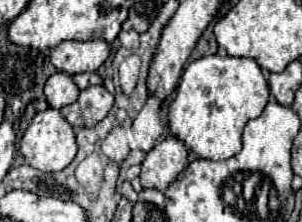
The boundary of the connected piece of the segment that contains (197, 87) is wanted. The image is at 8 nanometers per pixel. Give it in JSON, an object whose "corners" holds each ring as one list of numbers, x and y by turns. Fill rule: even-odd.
{"corners":[[211,55,201,57,189,63,177,85,177,95,169,103,169,131,173,137,181,139,197,157,201,159,229,159,241,151,241,133,249,119,255,119,263,113,269,101,269,85,261,67,253,59,229,57,229,55]]}

